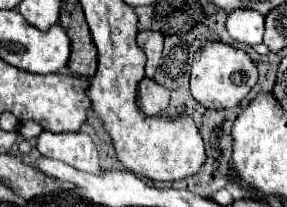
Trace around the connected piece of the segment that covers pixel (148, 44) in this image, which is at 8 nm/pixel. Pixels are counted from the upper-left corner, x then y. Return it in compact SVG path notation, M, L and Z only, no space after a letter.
M142 31L142 33L138 33L138 45L144 49L144 53L148 57L146 77L154 77L154 73L160 65L162 43L164 43L164 35L160 31Z

